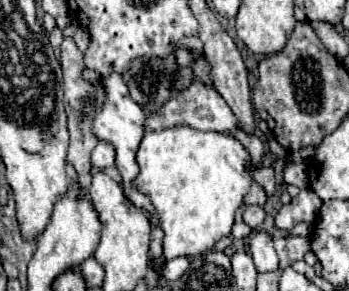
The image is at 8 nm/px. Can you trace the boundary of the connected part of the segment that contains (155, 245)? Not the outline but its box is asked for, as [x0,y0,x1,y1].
[82,69,162,269]

